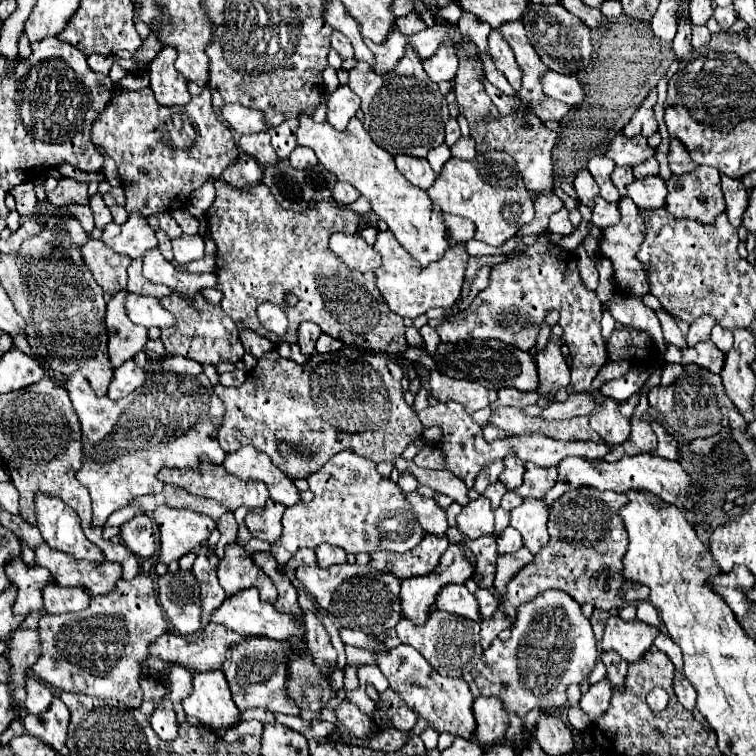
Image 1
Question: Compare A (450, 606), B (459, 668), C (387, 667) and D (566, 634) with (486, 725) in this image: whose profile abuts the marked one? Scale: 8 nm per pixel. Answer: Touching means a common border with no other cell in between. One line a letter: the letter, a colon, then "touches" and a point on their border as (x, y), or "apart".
A: apart
B: apart
C: touches (475, 719)
D: touches (503, 709)

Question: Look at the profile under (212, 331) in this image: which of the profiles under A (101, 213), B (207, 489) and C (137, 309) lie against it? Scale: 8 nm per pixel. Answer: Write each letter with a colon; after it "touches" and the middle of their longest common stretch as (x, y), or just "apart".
A: apart
B: apart
C: touches (169, 311)

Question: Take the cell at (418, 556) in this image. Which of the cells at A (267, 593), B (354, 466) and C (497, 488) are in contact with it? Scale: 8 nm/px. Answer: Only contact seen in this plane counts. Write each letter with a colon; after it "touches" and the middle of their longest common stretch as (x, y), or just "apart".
A: apart
B: touches (415, 546)
C: apart

